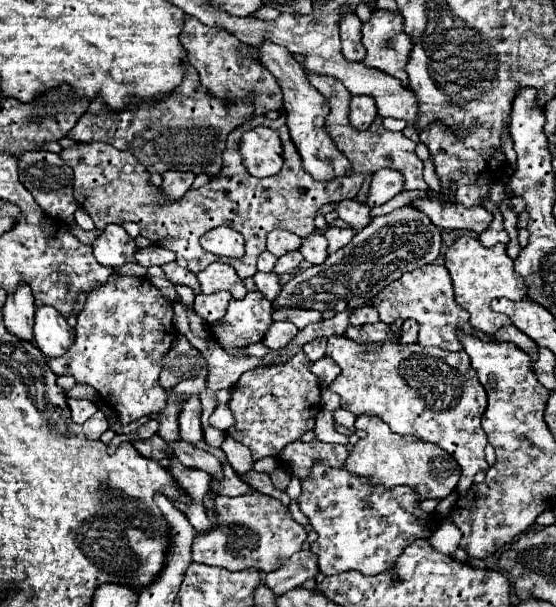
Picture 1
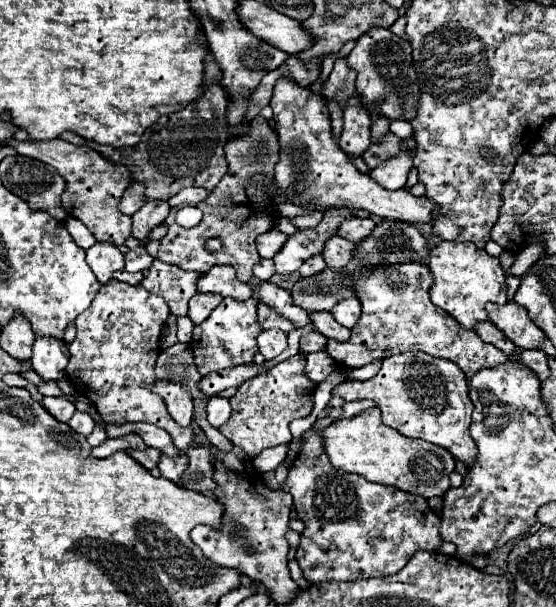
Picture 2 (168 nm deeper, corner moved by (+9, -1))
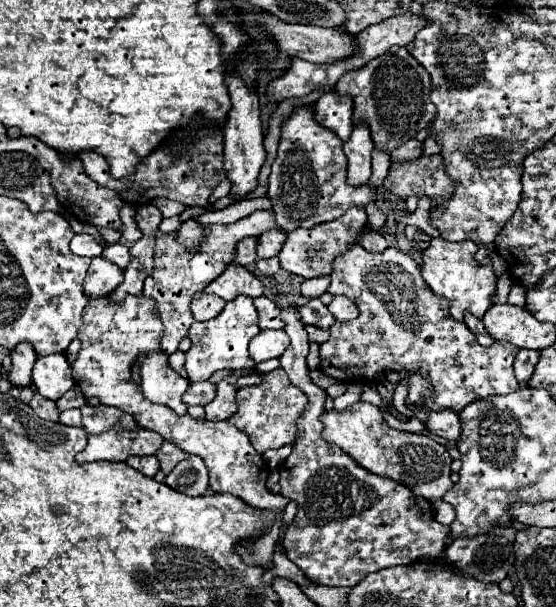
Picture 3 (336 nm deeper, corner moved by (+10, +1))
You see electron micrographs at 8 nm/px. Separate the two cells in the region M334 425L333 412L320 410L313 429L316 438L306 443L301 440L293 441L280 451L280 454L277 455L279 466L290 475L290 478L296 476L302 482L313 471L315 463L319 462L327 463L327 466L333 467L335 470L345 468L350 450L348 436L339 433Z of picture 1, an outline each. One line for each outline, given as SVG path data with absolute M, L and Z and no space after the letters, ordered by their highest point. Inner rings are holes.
M320 410L317 415L314 433L319 441L332 444L341 444L350 447L348 436L339 433L334 426L333 412L328 410Z
M318 438L306 443L297 440L286 445L277 460L290 478L296 476L302 482L313 471L315 463L327 463L335 470L345 468L349 450L350 447L345 445L319 441Z

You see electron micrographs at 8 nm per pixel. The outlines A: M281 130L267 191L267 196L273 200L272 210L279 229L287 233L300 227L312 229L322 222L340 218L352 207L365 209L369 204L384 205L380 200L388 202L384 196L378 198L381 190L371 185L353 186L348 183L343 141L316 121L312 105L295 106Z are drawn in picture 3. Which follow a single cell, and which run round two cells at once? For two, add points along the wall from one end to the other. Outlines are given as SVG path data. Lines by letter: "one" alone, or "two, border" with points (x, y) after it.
A: one

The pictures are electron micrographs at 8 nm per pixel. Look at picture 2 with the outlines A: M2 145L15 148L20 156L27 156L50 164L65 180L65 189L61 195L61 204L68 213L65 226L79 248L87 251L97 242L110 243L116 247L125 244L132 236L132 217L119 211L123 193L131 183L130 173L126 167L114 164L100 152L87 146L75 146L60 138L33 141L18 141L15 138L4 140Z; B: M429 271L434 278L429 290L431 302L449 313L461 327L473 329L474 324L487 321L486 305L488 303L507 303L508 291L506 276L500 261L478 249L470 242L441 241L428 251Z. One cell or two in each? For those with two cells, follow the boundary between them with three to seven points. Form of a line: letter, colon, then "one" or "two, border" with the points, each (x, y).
A: two, border (68, 215), (76, 217), (98, 241)
B: one

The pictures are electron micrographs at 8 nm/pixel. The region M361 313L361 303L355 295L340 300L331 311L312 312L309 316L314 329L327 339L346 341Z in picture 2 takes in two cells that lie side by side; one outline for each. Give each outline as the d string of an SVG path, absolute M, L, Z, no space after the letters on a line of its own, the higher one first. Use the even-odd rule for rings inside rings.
M355 295L340 300L330 312L338 324L347 329L352 329L361 317L362 307Z
M330 311L312 312L309 313L309 316L314 329L326 336L327 339L339 339L340 341L349 339L350 329L338 324Z

